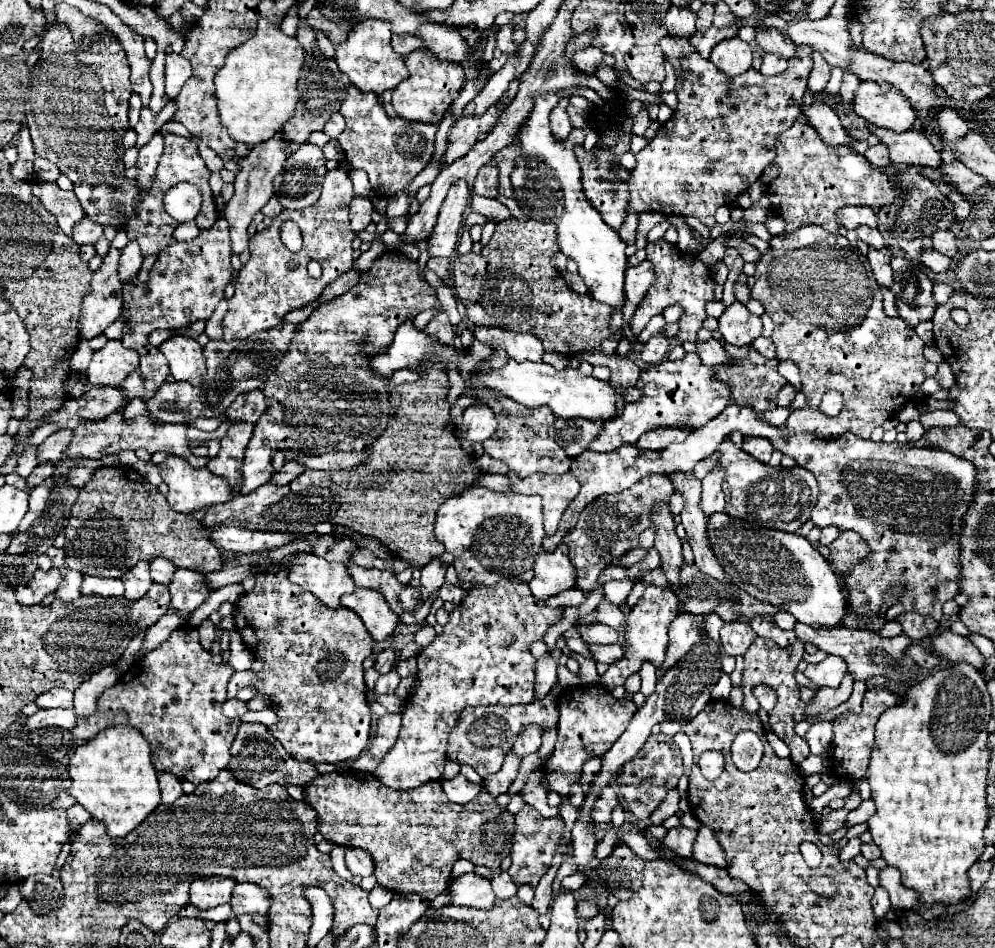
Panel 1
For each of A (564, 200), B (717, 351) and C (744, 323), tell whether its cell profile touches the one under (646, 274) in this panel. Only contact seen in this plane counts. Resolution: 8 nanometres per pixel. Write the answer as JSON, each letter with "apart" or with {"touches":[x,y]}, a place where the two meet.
{"A":{"touches":[623,289]},"B":"apart","C":"apart"}

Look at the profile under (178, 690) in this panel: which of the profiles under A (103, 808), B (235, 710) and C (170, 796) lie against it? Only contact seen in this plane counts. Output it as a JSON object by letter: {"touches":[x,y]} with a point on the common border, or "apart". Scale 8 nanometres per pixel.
{"A":{"touches":[136,729]},"B":{"touches":[224,714]},"C":{"touches":[171,774]}}

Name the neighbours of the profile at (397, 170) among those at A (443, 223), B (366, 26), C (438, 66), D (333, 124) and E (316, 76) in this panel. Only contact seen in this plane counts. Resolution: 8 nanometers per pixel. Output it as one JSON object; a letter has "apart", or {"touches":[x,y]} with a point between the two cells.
{"A":"apart","B":{"touches":[363,92]},"C":{"touches":[415,121]},"D":{"touches":[344,123]},"E":{"touches":[344,98]}}

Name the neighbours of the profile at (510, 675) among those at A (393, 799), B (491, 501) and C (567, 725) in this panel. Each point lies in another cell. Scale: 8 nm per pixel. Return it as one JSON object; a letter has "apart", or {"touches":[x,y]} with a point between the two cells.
{"A":{"touches":[399,789]},"B":{"touches":[497,581]},"C":"apart"}

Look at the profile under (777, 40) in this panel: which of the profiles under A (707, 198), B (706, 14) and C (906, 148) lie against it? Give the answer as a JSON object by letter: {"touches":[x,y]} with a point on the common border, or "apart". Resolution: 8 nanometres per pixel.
{"A":{"touches":[795,54]},"B":"apart","C":"apart"}

